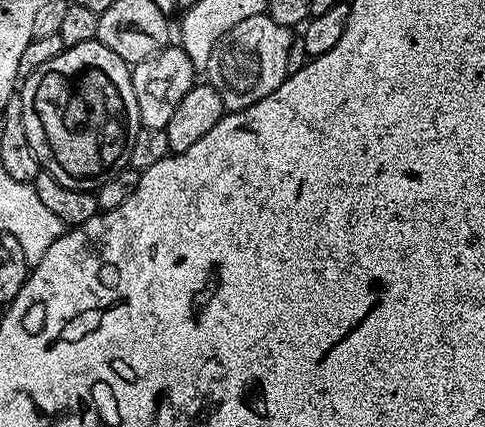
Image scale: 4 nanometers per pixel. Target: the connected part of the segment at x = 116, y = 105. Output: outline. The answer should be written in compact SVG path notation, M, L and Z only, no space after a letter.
M95 40L65 48L54 60L46 60L30 77L23 79L18 90L22 104L22 124L26 124L26 140L34 148L41 167L58 184L75 190L99 190L106 180L118 172L129 169L130 152L134 136L140 131L138 100L134 100L134 84L129 63L110 52L106 44Z

